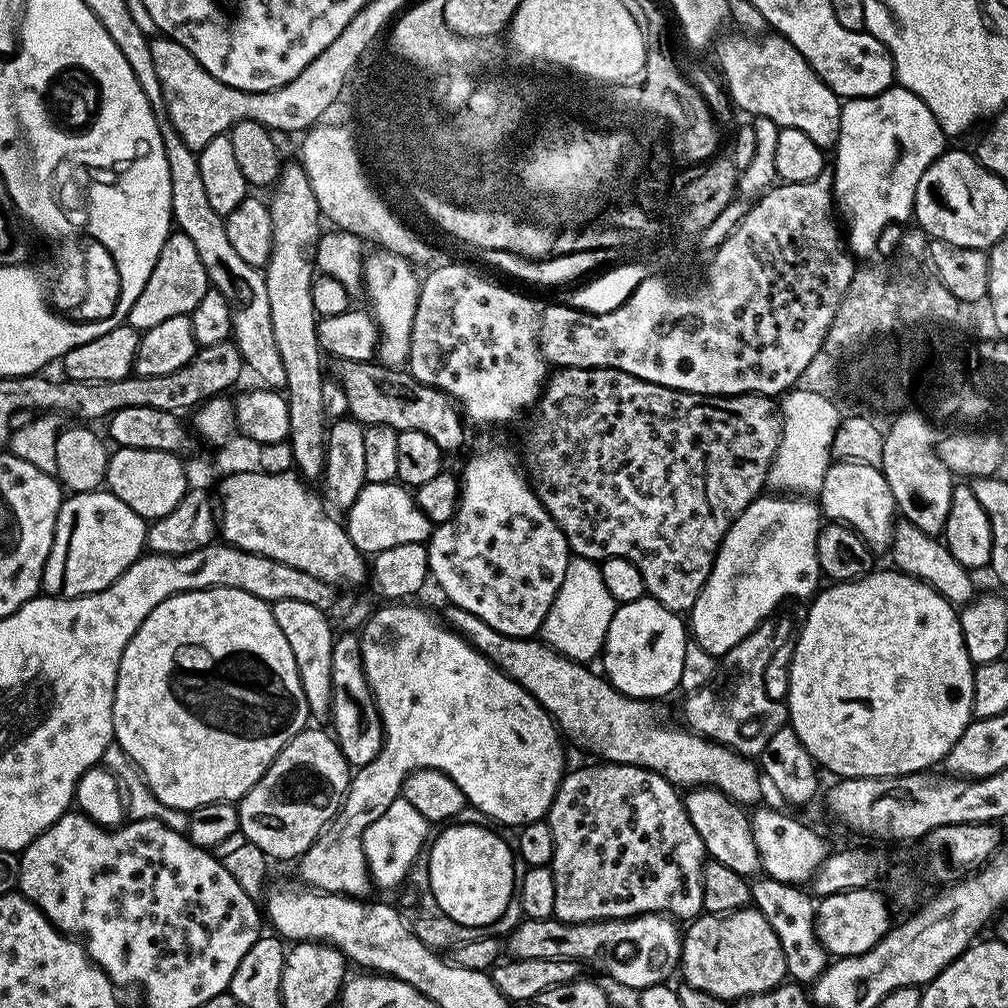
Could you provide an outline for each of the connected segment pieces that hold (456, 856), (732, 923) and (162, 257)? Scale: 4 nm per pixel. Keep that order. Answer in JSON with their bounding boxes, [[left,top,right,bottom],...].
[[427,823,518,929],[678,906,788,1002],[126,231,209,330]]

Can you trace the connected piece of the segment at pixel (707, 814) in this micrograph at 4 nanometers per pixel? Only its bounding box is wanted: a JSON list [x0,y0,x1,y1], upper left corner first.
[683,788,761,878]

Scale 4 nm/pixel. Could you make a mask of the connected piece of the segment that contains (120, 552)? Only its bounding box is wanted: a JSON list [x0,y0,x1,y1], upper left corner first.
[43,490,148,596]

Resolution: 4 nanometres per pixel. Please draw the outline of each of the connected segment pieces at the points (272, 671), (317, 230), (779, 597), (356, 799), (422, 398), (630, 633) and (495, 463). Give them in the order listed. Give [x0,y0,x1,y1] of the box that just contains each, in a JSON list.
[[112,588,309,814],[263,163,326,481],[690,494,822,658],[298,602,566,898],[334,360,466,454],[603,594,690,701],[427,448,570,638]]

